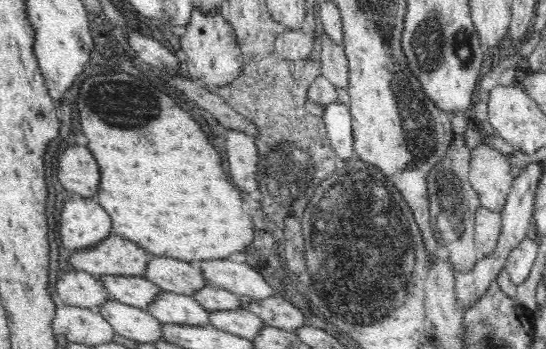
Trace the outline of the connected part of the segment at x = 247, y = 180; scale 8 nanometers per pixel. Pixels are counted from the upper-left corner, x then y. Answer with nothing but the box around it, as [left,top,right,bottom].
[227,130,260,192]

